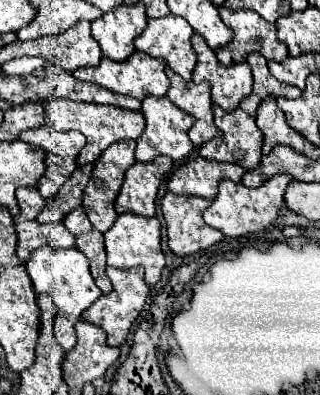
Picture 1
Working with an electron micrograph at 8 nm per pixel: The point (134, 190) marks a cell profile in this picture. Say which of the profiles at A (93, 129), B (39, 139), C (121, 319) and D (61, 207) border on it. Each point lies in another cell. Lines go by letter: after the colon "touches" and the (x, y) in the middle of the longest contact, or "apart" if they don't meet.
A: apart
B: apart
C: apart
D: apart

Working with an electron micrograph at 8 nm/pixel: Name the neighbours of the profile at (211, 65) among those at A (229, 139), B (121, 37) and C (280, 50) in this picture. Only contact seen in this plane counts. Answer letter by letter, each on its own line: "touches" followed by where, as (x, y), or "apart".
A: touches (225, 108)
B: apart
C: touches (227, 64)

